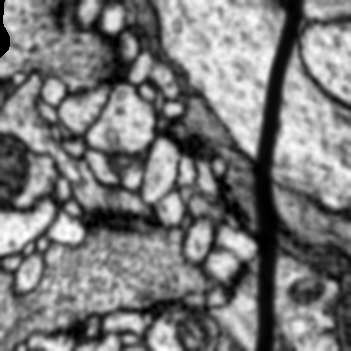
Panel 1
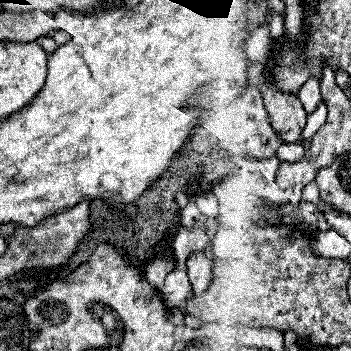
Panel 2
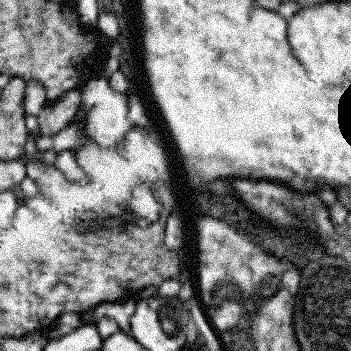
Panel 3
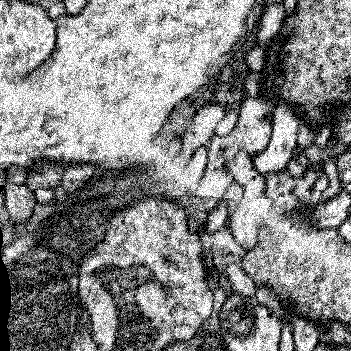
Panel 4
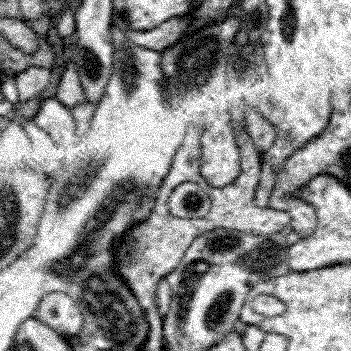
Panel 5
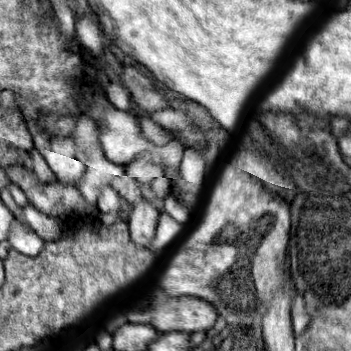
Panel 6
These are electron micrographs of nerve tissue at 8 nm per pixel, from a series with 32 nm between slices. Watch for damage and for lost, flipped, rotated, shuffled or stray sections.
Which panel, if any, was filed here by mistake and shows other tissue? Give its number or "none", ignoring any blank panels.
5

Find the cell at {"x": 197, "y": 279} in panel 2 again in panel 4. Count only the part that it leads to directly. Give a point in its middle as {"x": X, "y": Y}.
{"x": 243, "y": 224}

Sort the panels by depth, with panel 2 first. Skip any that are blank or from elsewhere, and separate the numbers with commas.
2, 1, 3, 6, 4

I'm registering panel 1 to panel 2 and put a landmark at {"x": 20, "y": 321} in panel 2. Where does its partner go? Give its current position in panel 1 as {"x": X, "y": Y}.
{"x": 346, "y": 300}

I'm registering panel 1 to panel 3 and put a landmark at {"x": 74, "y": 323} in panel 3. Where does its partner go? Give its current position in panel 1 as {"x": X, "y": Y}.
{"x": 99, "y": 327}

